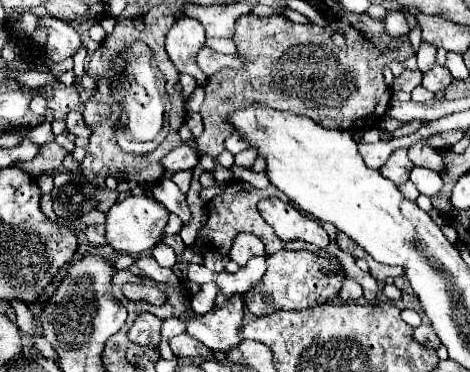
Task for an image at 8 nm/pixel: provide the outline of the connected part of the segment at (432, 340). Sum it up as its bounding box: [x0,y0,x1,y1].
[413,324,441,350]

